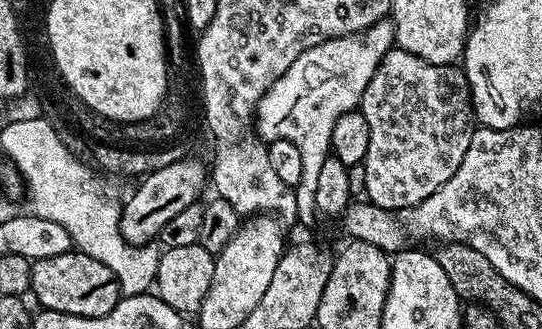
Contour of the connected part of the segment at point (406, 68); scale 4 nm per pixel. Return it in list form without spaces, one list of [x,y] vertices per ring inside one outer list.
[[[397,48],[389,50],[372,80],[368,80],[360,109],[364,120],[368,120],[368,152],[362,163],[365,197],[370,198],[371,207],[380,210],[407,210],[428,200],[436,188],[448,184],[452,172],[460,168],[460,160],[464,160],[464,152],[468,152],[468,144],[476,129],[466,71],[454,64],[432,64],[420,56],[412,56],[412,52]]]

